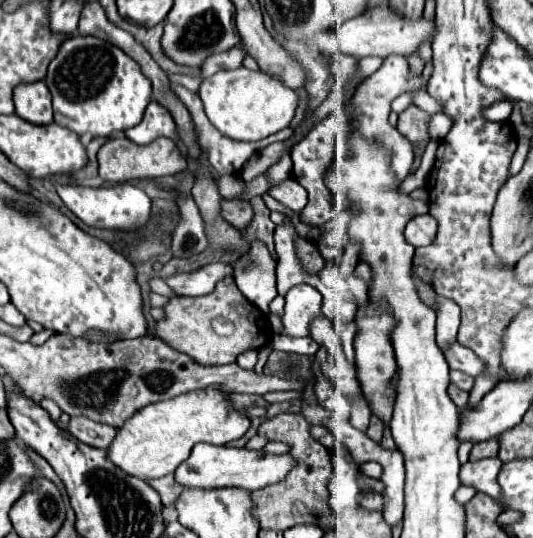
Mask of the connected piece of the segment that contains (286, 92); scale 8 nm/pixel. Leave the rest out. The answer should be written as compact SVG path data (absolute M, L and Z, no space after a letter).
M246 67L218 71L208 77L198 91L210 123L226 137L236 141L260 141L288 127L298 107L298 93L274 75L250 71Z

